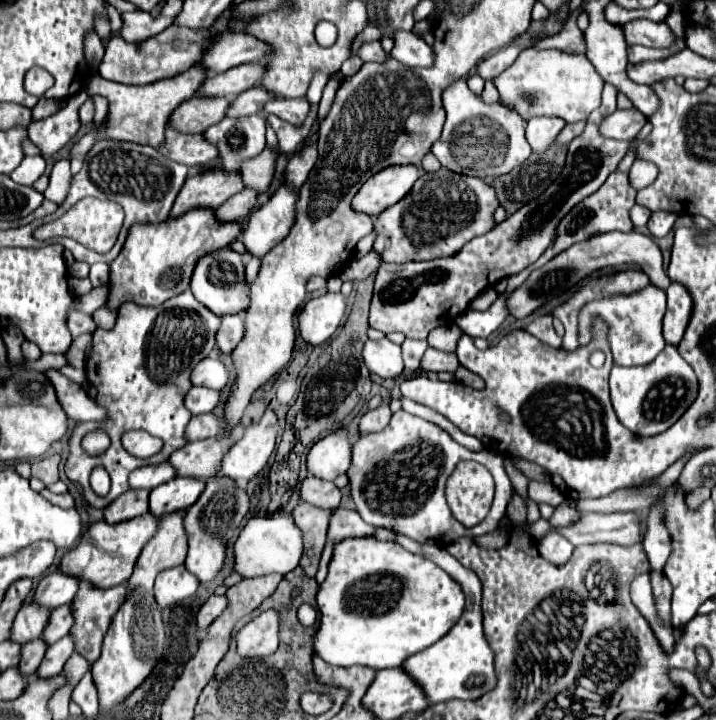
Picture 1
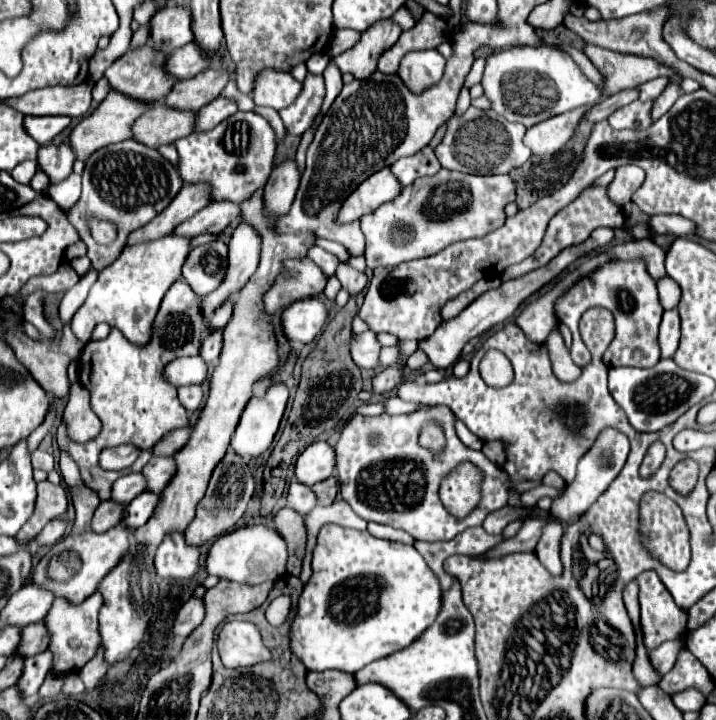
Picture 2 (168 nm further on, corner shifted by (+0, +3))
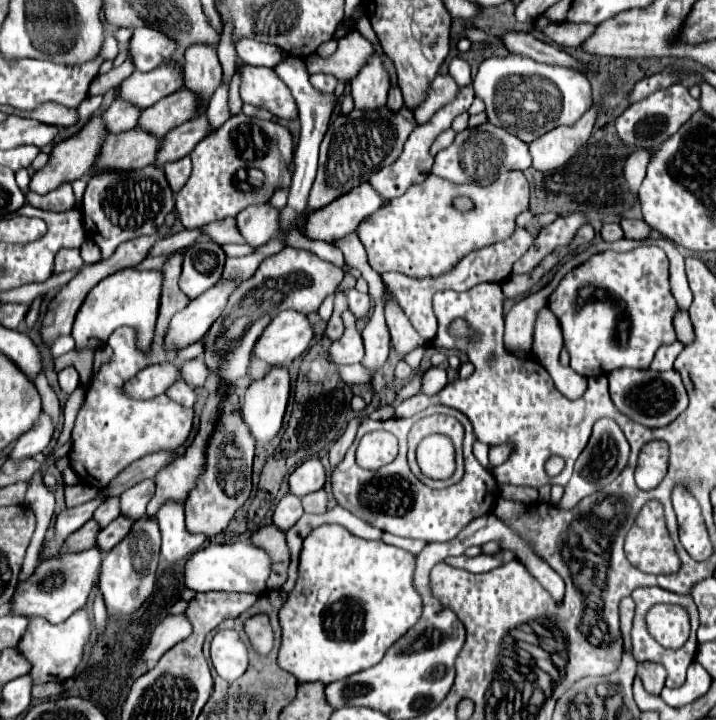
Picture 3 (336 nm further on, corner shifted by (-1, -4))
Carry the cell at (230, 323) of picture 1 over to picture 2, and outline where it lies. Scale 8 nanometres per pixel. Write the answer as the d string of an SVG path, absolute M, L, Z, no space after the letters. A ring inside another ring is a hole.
M213 330L209 332L209 336L203 340L201 344L201 358L205 360L205 364L215 364L219 354L221 354L221 330Z

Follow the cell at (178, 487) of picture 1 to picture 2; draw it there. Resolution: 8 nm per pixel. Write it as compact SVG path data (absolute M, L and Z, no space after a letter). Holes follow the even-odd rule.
M143 492L141 496L137 496L135 500L131 500L127 506L125 506L125 512L123 512L123 524L125 528L129 530L135 530L139 528L141 524L145 524L151 516L151 512L155 510L157 506L157 500L159 496L157 494L151 494L151 492Z

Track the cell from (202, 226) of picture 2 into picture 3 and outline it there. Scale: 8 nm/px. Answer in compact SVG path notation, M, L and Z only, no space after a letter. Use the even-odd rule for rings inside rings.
M196 227L196 229L184 229L180 233L174 233L174 235L168 235L164 239L160 239L150 255L164 255L164 253L174 253L174 251L180 251L180 249L186 249L190 247L192 243L196 243L196 239L202 235L202 229Z

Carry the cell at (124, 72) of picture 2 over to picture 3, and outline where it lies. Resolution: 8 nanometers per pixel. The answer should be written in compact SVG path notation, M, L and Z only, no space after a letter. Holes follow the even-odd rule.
M116 99L104 113L102 117L106 119L106 127L110 133L118 133L118 131L130 131L138 125L142 109L138 109L134 103L124 101L124 99Z

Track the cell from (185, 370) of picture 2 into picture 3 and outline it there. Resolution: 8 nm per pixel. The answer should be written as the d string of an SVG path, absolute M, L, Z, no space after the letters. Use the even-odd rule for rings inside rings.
M174 363L150 365L130 379L130 383L126 383L126 393L134 399L152 399L166 393L166 389L180 379L180 371Z

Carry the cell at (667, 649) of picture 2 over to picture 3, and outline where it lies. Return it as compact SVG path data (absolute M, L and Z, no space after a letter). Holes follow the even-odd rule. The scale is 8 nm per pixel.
M642 661L638 663L638 677L644 683L644 689L652 695L660 695L664 681L666 681L666 669L664 665L658 663L650 663L650 661Z

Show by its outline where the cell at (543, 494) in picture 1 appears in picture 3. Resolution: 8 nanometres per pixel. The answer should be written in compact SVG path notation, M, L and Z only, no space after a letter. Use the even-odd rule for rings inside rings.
M434 405L428 407L424 411L420 411L414 417L408 419L388 419L388 421L372 421L368 417L362 417L360 429L358 429L358 437L354 441L354 445L346 451L344 459L336 465L336 469L332 471L332 493L338 501L338 505L344 507L344 497L348 501L348 511L354 513L356 517L360 517L362 521L388 531L392 535L400 535L400 537L410 537L410 539L422 539L426 543L430 541L438 541L438 543L446 543L452 541L468 523L472 523L474 519L486 515L490 511L490 507L494 507L496 499L500 497L500 489L498 483L492 475L492 471L488 471L486 467L482 467L476 457L472 455L472 443L474 443L474 433L470 427L470 421L460 413L454 411L450 407L444 405ZM432 413L444 413L444 415L452 415L456 417L462 427L464 427L464 477L460 479L460 483L448 487L448 489L430 489L424 483L420 483L416 479L416 475L410 471L408 461L406 461L406 437L410 427ZM376 429L384 429L390 431L398 437L400 441L400 453L398 457L392 461L392 465L384 465L376 471L366 471L362 467L358 467L356 459L354 459L354 451L356 451L356 443L360 441L360 437L366 431L376 431Z

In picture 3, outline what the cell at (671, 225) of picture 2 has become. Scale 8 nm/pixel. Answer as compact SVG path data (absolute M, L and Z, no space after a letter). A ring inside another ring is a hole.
M622 219L620 225L624 229L624 235L630 239L648 239L652 233L652 227L640 219Z

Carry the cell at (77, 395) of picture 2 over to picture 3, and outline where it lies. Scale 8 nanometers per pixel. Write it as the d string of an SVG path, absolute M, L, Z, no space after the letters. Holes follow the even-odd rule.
M98 547L78 551L78 553L62 553L60 557L52 557L52 559L42 561L36 567L34 575L26 583L18 585L18 591L14 593L14 599L12 599L12 603L14 603L12 613L30 615L30 617L44 617L50 623L66 621L74 611L82 609L84 603L88 601L88 595L98 581L100 561L102 561L102 551ZM52 575L60 575L60 579L50 581Z

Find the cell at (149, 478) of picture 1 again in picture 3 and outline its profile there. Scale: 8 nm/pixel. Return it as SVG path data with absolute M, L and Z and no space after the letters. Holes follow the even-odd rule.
M106 497L104 503L98 507L98 511L94 511L94 519L98 519L100 527L106 527L118 515L120 515L120 499L118 497Z

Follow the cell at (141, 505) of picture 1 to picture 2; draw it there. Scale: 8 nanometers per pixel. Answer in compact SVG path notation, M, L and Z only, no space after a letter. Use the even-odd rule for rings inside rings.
M103 500L95 514L93 514L93 520L91 520L91 528L93 532L107 532L109 528L117 526L121 522L121 516L123 516L123 506L111 502L111 500Z

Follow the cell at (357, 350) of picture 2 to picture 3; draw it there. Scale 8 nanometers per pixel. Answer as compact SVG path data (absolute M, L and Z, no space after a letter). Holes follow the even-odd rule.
M349 309L342 313L342 320L345 325L344 335L332 343L330 355L332 361L338 365L352 365L360 363L364 359L364 343L356 329L356 318Z

